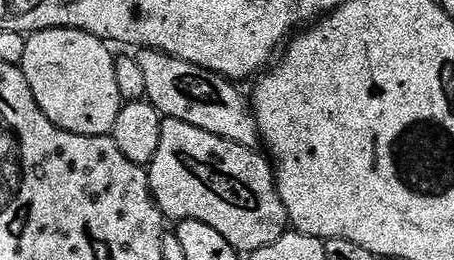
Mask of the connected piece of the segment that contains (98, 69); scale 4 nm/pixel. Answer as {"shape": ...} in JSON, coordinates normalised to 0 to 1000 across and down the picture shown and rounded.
{"shape":[[[106,108],[70,127],[59,150],[59,192],[51,192],[51,238],[42,254],[68,331],[68,362],[121,485],[176,523],[238,523],[262,454],[271,396],[262,331],[253,315],[253,215],[240,204],[242,173],[216,138],[163,108]]]}

